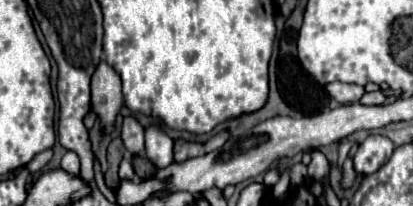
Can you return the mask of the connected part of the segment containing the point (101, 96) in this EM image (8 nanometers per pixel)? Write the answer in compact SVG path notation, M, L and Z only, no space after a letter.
M100 61L92 75L92 111L100 117L102 133L112 133L116 115L124 105L120 75L106 63Z

